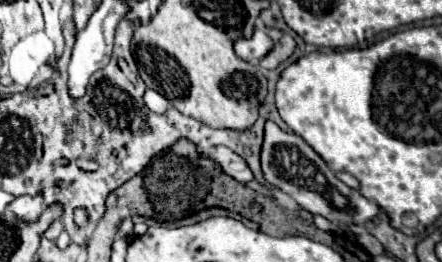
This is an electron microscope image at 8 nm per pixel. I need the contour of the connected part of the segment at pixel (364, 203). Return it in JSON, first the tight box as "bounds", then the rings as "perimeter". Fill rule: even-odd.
{"bounds":[260,120,380,226],"perimeter":[[[268,120],[264,126],[264,142],[260,150],[260,164],[264,180],[288,196],[292,196],[302,208],[306,208],[312,214],[320,214],[332,222],[340,222],[344,226],[350,224],[364,224],[372,220],[380,208],[376,202],[366,200],[358,190],[348,188],[342,184],[342,180],[336,178],[336,174],[328,168],[328,164],[310,148],[302,136],[294,132],[282,130],[276,122]]]}

